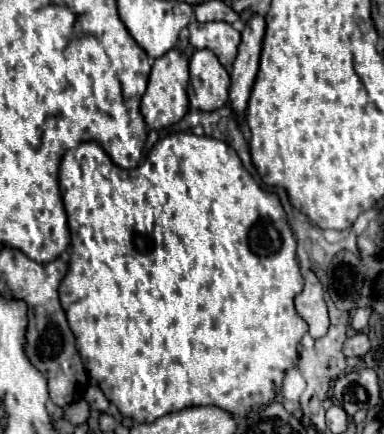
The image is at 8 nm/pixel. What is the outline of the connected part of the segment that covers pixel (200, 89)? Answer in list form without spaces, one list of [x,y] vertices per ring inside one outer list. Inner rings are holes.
[[[209,49],[195,51],[189,61],[189,103],[201,111],[215,111],[227,103],[229,97],[229,73],[217,61]]]

